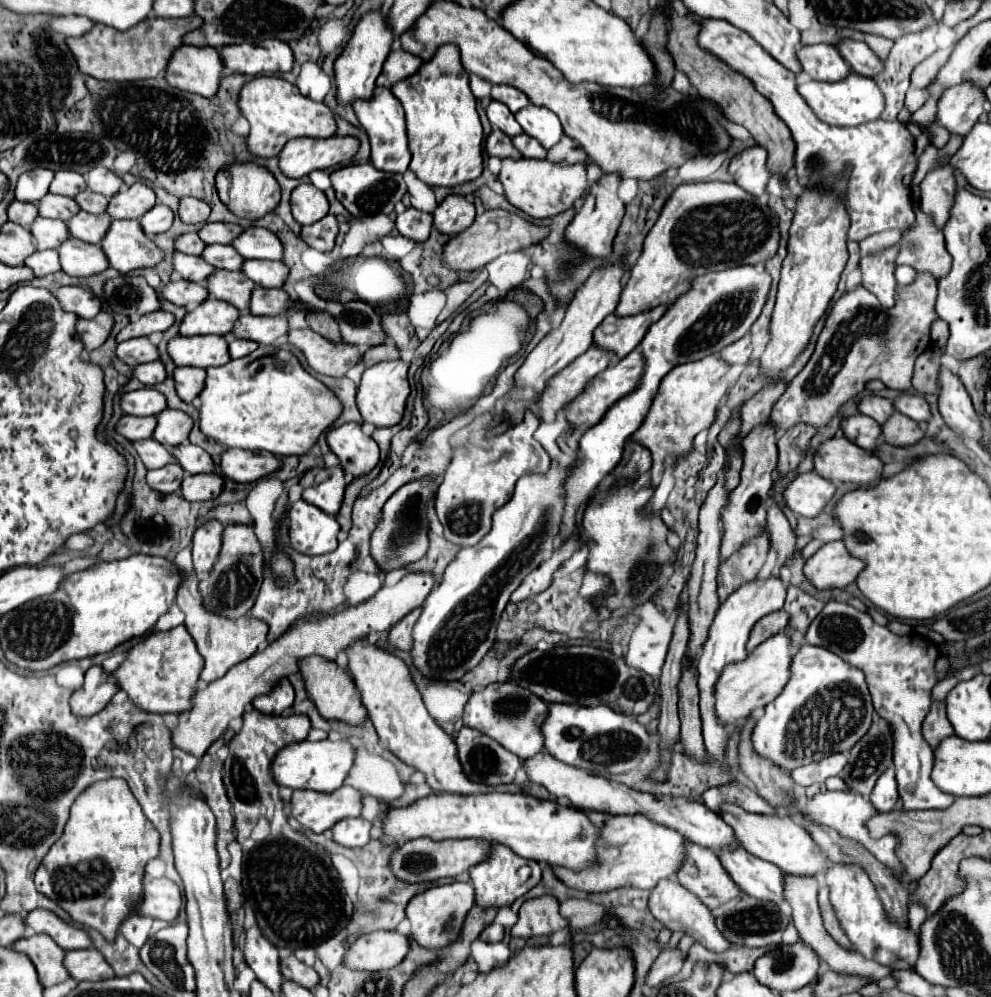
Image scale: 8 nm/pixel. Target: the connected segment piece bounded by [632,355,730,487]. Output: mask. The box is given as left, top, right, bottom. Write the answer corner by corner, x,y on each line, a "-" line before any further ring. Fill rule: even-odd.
708,355
706,359
684,363
682,367
674,367
660,383
658,395
638,431
632,435
634,441
646,445
652,453
652,479
650,483
656,487
662,477
662,463
666,455
686,455
692,449
692,439
702,429
708,429
714,423
714,415
718,403
728,393
728,385
724,383
724,375
728,373
730,363
720,359
720,355

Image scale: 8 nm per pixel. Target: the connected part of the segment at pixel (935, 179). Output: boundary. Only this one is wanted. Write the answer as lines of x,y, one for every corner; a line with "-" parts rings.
950,161
936,165
926,173
920,185
922,185
922,199
920,199
922,211
930,215
938,227
944,227
956,193
954,167
950,165

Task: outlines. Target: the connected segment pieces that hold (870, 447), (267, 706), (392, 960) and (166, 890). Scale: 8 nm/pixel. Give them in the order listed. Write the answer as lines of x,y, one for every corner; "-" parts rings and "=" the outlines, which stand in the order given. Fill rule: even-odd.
858,413
858,415
842,419
842,433
848,441
856,443
858,447
862,447
866,451
874,451
882,429
874,419
=
282,681
278,687
274,687
274,691
270,691
268,695
256,697
252,701
254,709
266,713
266,715
280,715
284,709
292,707
294,703
294,687
290,685
290,681
=
398,931
360,935
344,953
342,965
354,971
382,971
396,967
408,953
408,939
=
144,879
144,897
138,907
138,913
144,917
176,921
182,909
182,891
170,879

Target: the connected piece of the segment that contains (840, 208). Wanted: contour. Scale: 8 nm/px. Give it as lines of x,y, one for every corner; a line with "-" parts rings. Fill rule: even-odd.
804,191
798,197
790,227
788,255
780,269
778,297
770,323
770,343
760,355
760,375
764,377
778,375
796,361
796,357
808,347
814,325
824,317
836,293
840,273
848,261
846,231
850,219
844,205
834,197
834,193
824,195
820,191

